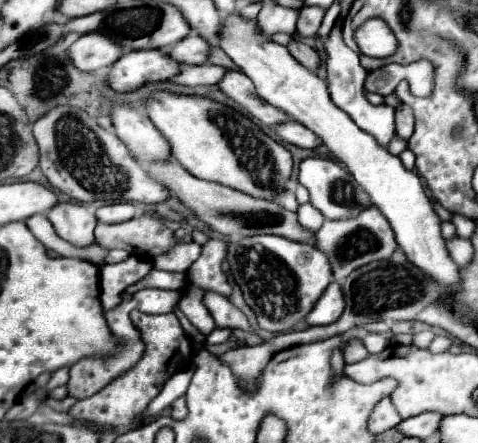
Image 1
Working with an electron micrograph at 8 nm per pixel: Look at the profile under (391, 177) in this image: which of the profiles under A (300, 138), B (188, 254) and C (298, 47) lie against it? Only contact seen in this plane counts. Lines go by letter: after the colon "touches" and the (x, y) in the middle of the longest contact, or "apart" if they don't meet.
A: touches (309, 129)
B: apart
C: touches (296, 58)

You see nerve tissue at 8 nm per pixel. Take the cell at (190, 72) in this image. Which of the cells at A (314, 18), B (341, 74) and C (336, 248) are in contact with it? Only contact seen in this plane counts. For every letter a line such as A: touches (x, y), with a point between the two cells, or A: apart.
A: apart
B: apart
C: apart

